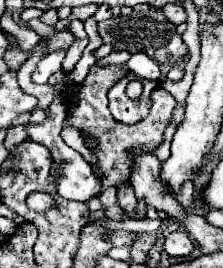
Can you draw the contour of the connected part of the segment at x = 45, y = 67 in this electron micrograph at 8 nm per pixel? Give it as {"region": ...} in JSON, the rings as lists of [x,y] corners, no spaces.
{"region":[[[59,51],[59,53],[51,53],[51,55],[43,57],[43,59],[39,61],[37,69],[33,71],[33,77],[31,77],[33,83],[37,83],[37,85],[47,83],[47,79],[49,79],[53,73],[61,71],[61,61],[63,61],[63,59],[65,59],[63,51]]]}

